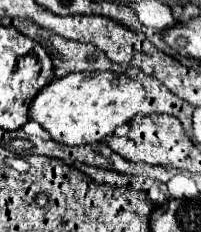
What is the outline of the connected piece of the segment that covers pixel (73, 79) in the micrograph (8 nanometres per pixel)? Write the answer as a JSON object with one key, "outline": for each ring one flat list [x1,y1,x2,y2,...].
{"outline":[[70,73,58,81,48,83,30,105,30,119,38,121,54,141,64,145,100,143,112,135,116,127,130,123,144,103,144,87,140,81,106,73]]}

